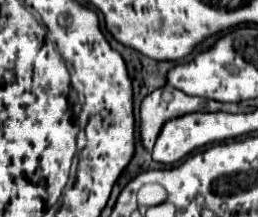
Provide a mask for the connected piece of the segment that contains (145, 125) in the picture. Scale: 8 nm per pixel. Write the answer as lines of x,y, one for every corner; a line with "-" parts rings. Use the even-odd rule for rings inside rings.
164,85
154,89
140,103
140,141
146,151
152,151
154,141
162,129
162,125
178,115
194,113
194,111
226,111
230,113
230,103
206,101
204,97
190,97
172,85

